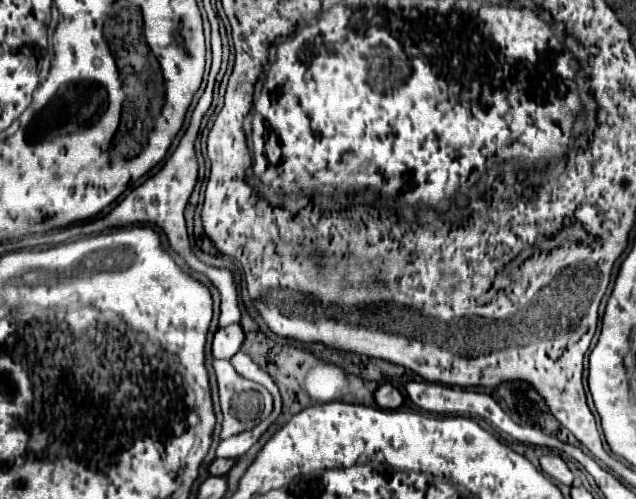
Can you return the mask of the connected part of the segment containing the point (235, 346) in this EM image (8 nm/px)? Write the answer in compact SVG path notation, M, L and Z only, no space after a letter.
M239 323L229 325L225 329L219 329L213 337L213 359L231 359L243 345L243 329Z

